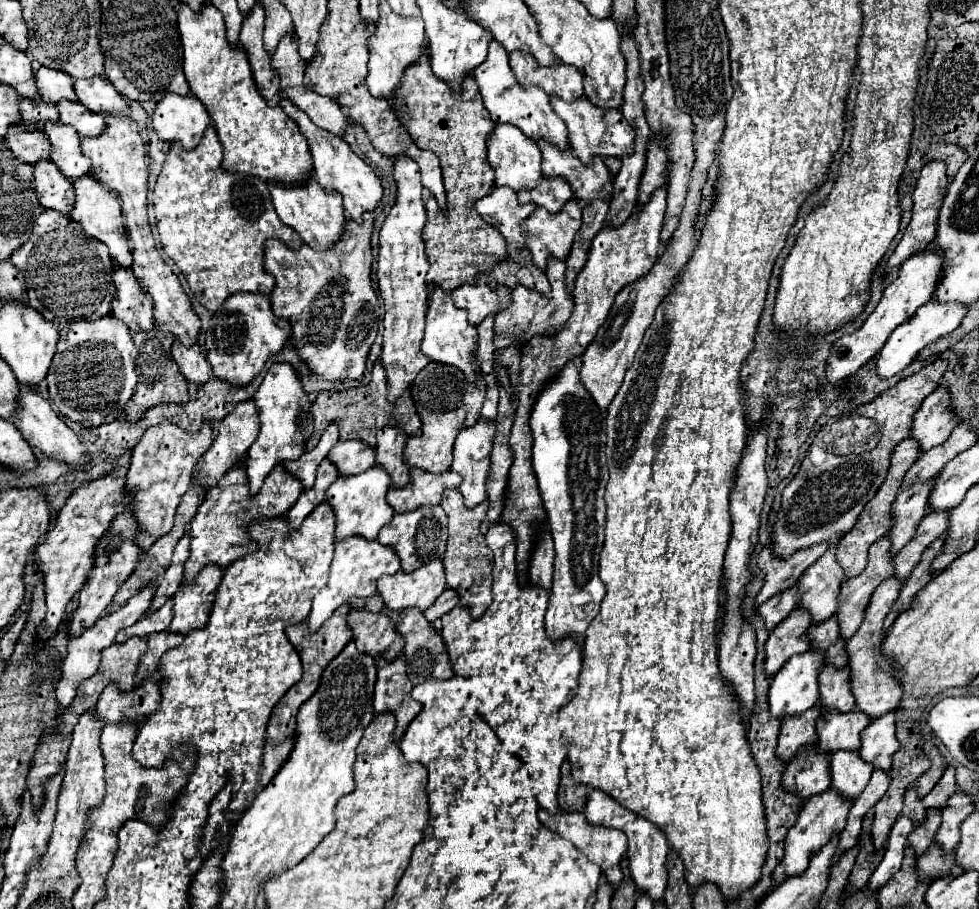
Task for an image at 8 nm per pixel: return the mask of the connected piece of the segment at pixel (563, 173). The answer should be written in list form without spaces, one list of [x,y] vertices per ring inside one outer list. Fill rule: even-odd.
[[[540,141],[542,151],[542,177],[562,177],[574,191],[574,197],[584,203],[594,199],[608,199],[612,193],[612,175],[602,159],[594,159],[590,167],[582,165],[572,151],[560,151],[558,147]]]

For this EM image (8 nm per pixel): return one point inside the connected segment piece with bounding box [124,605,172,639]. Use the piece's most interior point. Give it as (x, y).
(160, 621)

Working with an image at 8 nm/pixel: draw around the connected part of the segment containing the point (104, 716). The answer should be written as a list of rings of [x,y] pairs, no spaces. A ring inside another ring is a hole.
[[[146,679],[142,687],[130,693],[122,693],[110,683],[98,705],[94,707],[94,715],[104,723],[120,723],[122,719],[134,719],[136,723],[144,723],[146,715],[152,715],[160,703],[160,687],[156,679]]]

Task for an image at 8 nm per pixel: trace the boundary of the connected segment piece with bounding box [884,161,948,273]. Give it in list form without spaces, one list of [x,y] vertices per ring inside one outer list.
[[[930,161],[926,163],[926,167],[922,169],[922,175],[918,179],[918,185],[914,189],[914,209],[912,209],[912,221],[910,225],[906,227],[904,231],[904,237],[902,241],[898,243],[896,251],[890,255],[888,259],[888,265],[886,265],[886,273],[900,267],[910,255],[918,253],[918,251],[924,251],[926,247],[930,247],[930,243],[934,241],[936,237],[936,221],[938,221],[938,211],[942,207],[942,199],[946,195],[946,189],[948,189],[948,179],[946,179],[946,163],[942,161]]]

